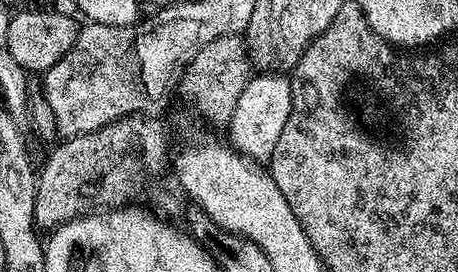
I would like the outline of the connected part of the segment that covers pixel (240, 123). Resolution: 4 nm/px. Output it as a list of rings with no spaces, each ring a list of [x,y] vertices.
[[[253,75],[242,90],[242,98],[238,98],[232,120],[226,126],[226,132],[232,135],[231,147],[249,161],[267,165],[274,154],[274,146],[278,146],[278,137],[282,135],[282,126],[286,126],[291,105],[292,82],[287,75]]]

